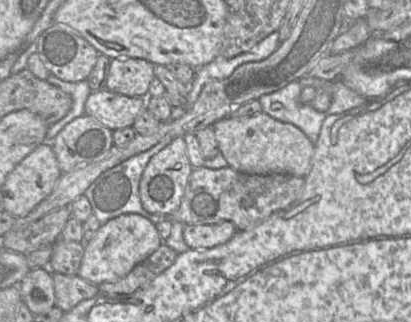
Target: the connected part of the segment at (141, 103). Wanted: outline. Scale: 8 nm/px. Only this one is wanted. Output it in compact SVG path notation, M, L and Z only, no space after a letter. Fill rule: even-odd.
M105 88L90 93L84 111L103 126L116 131L133 125L136 117L145 108L146 98L129 97Z

